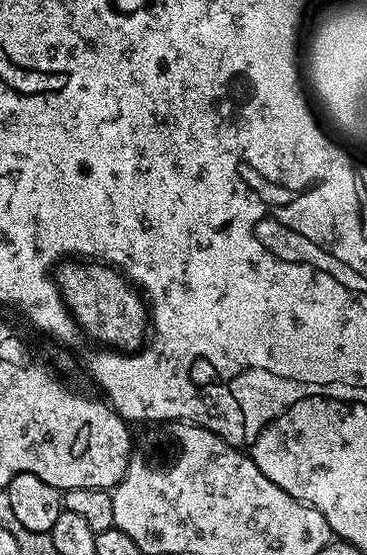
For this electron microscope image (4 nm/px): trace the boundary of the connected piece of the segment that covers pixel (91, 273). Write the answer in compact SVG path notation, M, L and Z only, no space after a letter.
M85 261L62 262L55 271L57 287L78 328L100 346L132 353L144 346L149 331L144 296L116 268Z

